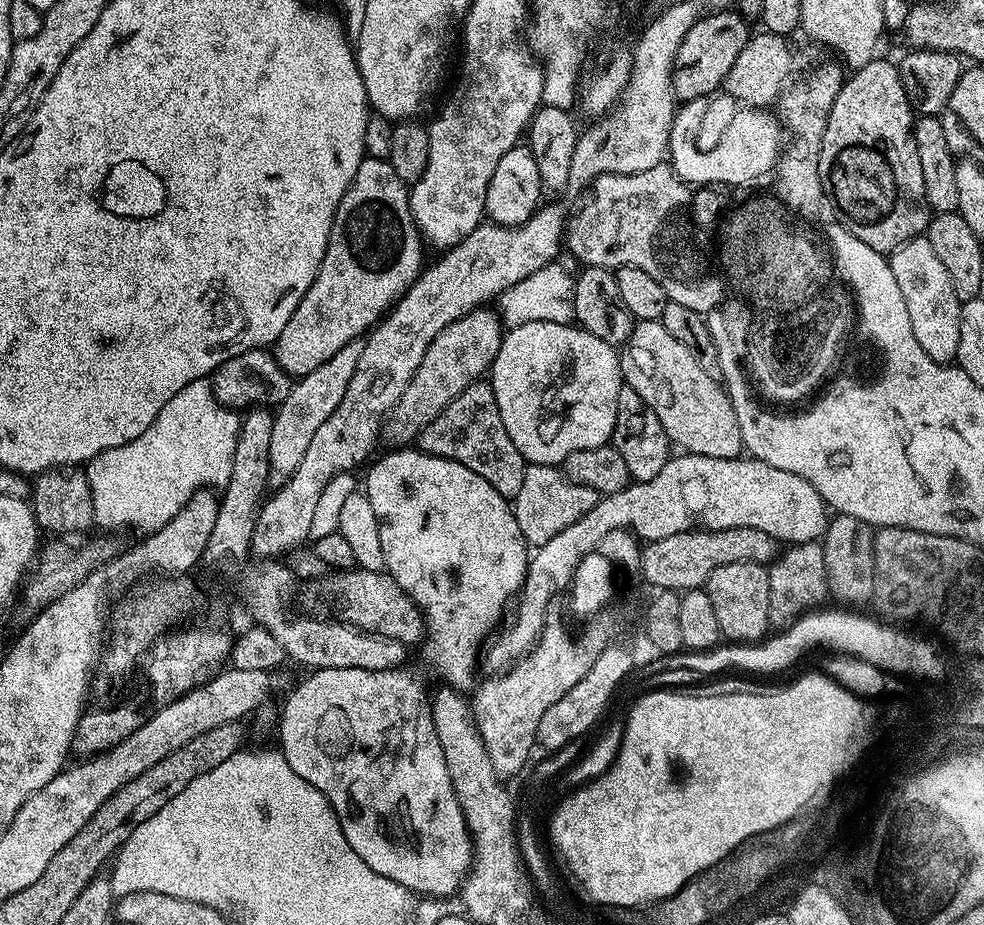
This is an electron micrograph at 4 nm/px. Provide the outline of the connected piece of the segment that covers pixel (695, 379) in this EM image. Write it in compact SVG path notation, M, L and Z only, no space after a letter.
M641 320L633 323L630 338L618 352L618 367L627 387L633 388L658 414L658 422L662 422L662 430L666 430L669 441L676 444L677 449L694 456L706 456L708 458L726 458L735 460L745 451L742 442L742 430L738 426L738 414L732 405L732 399L728 396L725 385L719 380L710 378L702 366L698 366L698 358L666 330L666 326L658 320Z

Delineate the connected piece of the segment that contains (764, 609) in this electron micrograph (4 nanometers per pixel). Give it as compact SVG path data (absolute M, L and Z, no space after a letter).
M747 560L718 566L710 574L706 591L714 606L714 614L718 617L721 637L732 642L757 642L765 639L770 628L770 578L765 565Z

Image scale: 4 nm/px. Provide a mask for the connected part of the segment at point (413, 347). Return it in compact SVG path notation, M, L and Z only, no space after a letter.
M541 206L536 213L526 222L516 224L513 228L507 228L504 224L482 222L473 232L466 234L462 242L458 242L453 248L443 253L441 260L436 260L427 265L421 271L420 276L411 284L408 291L392 305L390 311L367 333L363 341L362 354L359 355L358 364L354 369L352 379L342 397L342 402L334 410L330 418L326 418L322 426L315 431L306 454L302 455L301 465L298 466L292 477L282 486L277 487L268 499L260 506L260 512L256 515L256 525L252 535L251 555L256 558L284 558L288 553L301 547L313 535L318 510L318 498L322 490L332 481L335 476L351 473L364 459L367 461L373 455L372 447L382 436L384 421L392 408L406 394L406 386L410 386L410 378L422 366L422 358L434 342L434 338L450 322L462 318L467 312L473 312L475 308L487 305L488 299L499 297L501 292L506 291L514 282L520 282L538 270L542 266L553 263L556 256L562 252L562 245L566 240L566 212L560 208L547 208Z

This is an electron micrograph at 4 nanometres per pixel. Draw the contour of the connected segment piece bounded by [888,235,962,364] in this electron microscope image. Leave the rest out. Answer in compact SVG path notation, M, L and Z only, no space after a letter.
M927 235L915 236L898 246L888 256L890 270L894 270L894 284L902 289L906 298L906 310L910 310L910 326L918 346L934 358L939 364L950 364L955 361L958 350L958 326L960 325L960 305L962 301L954 294L950 274L942 266L942 258L934 254Z

